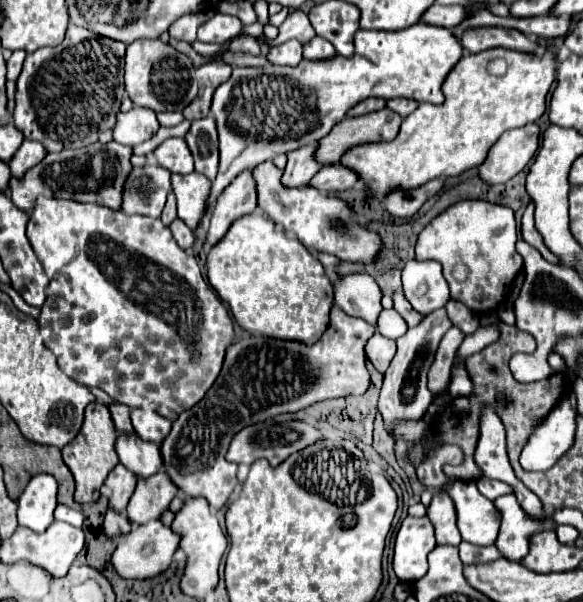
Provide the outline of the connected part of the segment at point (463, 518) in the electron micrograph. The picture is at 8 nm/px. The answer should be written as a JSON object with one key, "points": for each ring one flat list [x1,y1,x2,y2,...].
{"points":[[456,480,448,493,456,507,462,539,474,545,492,545,500,527,500,513,494,503,476,489,474,481]]}

